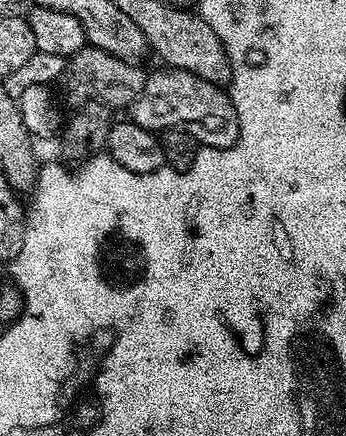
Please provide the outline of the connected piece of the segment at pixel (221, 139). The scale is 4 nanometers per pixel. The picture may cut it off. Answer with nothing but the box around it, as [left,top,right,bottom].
[129,66,239,148]

